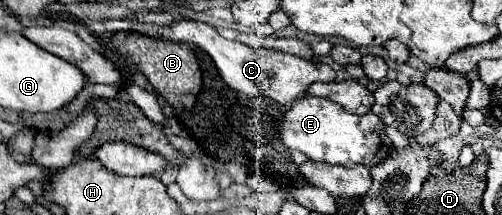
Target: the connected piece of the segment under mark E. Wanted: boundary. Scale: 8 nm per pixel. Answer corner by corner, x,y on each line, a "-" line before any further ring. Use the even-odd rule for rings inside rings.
301,97
285,113
281,123
281,139
289,149
305,153
311,161
327,165
345,165
353,167
357,163
373,167
381,163
391,153
391,143
385,143
385,125
373,113
351,115
341,105
335,105
329,99
319,97

